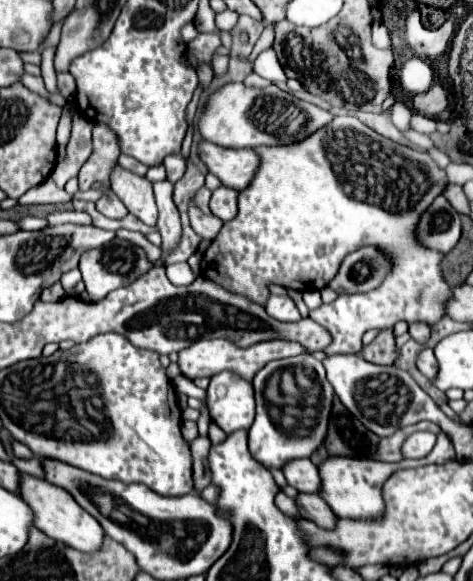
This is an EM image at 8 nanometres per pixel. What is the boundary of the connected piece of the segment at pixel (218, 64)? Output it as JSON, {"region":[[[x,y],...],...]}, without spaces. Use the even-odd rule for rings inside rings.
{"region":[[[215,54],[215,56],[213,56],[211,68],[213,68],[213,74],[215,74],[215,76],[227,74],[227,66],[229,66],[229,58],[227,58],[227,56],[221,56],[221,54]]]}

